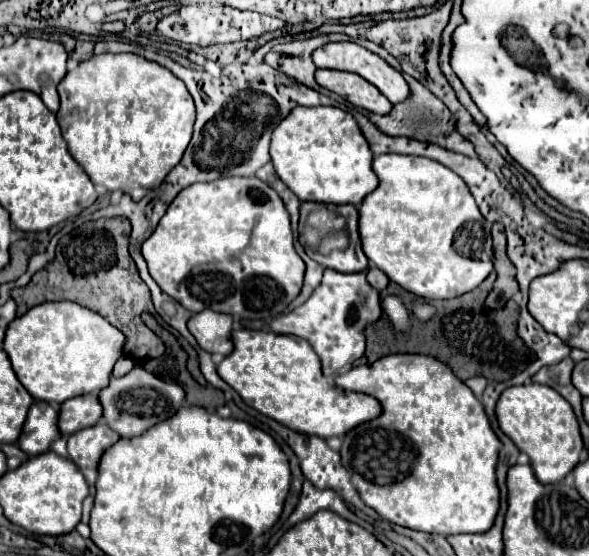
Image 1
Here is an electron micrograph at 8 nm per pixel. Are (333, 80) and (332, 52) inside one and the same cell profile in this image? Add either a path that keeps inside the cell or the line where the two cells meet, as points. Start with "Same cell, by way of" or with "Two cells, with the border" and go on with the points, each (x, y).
Two cells, with the border (318, 68), (348, 71), (360, 75), (369, 83), (375, 85), (393, 105)

